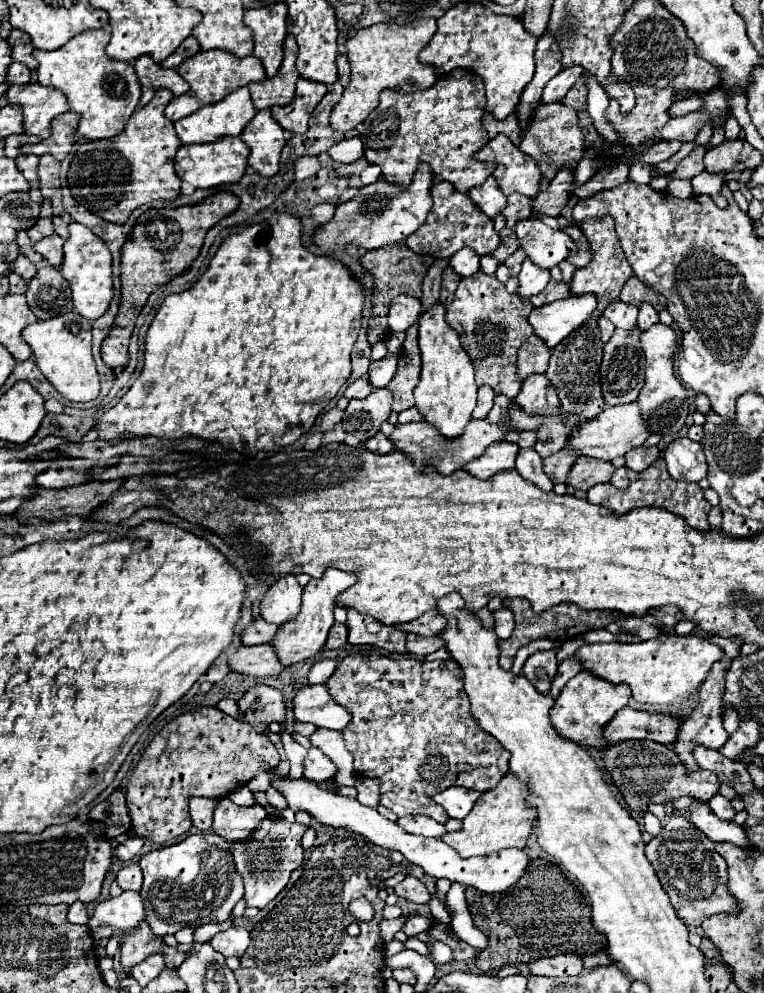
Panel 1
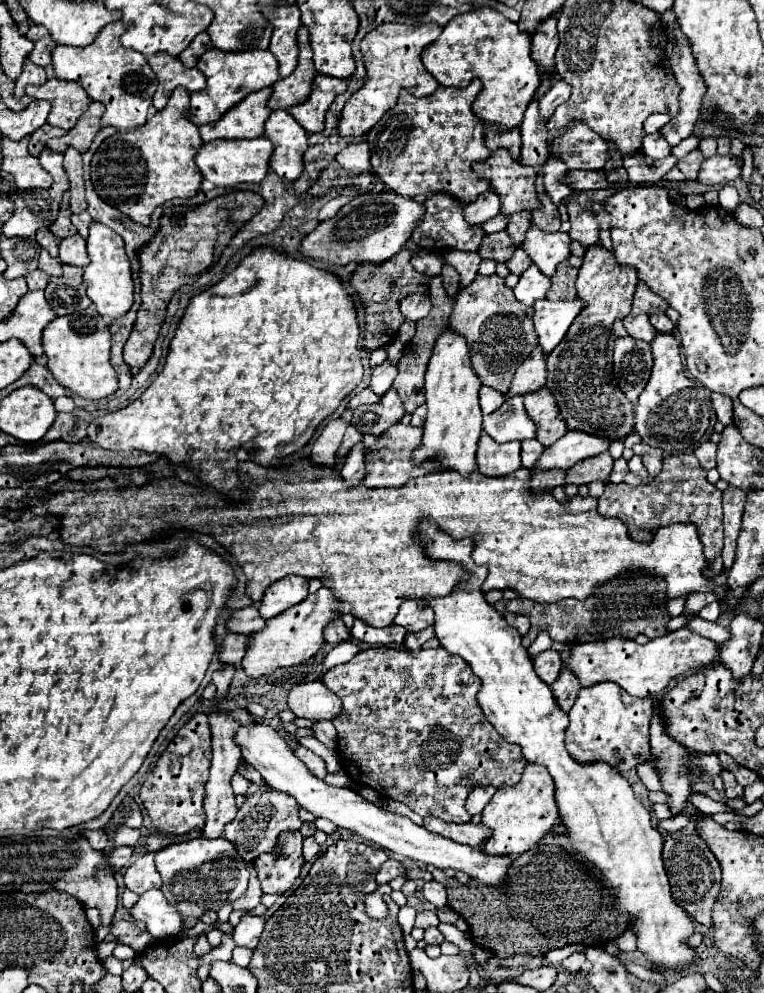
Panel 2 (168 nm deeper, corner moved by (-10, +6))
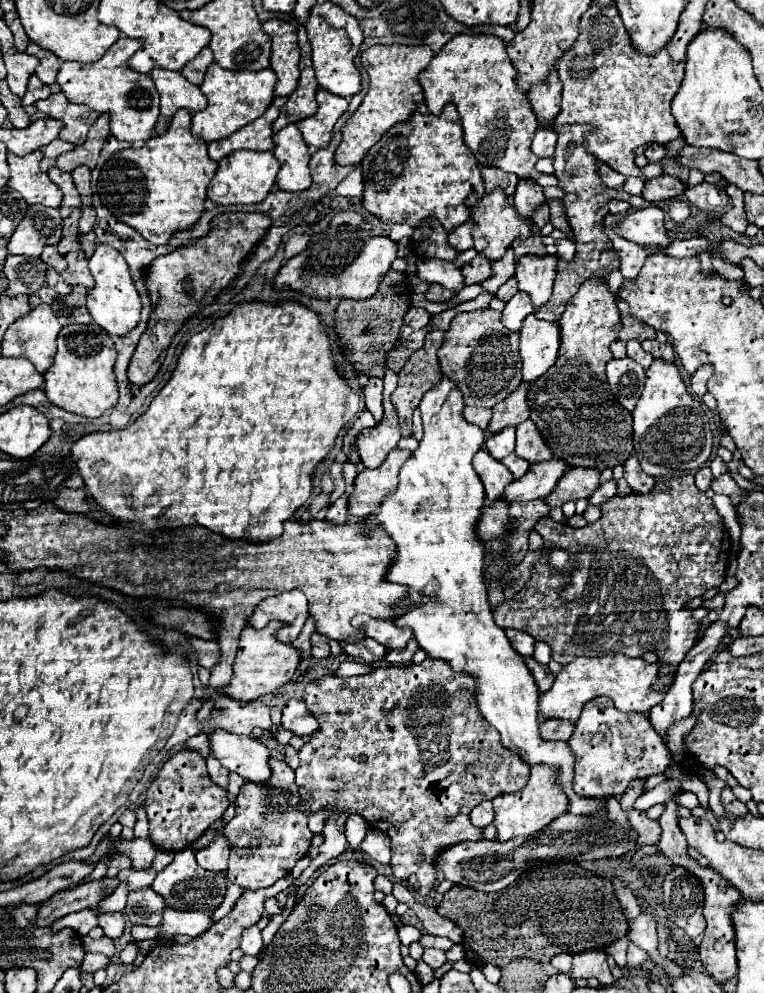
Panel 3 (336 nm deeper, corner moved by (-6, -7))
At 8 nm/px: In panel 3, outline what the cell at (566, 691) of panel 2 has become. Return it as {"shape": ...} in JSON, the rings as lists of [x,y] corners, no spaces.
{"shape":[[[547,720],[541,726],[543,740],[563,740],[563,742],[567,742],[571,738],[571,732],[573,732],[571,724],[563,722],[563,720]]]}

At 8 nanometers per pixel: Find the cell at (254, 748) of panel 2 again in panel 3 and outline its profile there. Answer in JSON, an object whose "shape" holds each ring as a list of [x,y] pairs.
{"shape":[[[217,728],[209,734],[209,748],[227,770],[237,772],[249,782],[261,784],[271,776],[269,748],[253,736],[239,736]]]}

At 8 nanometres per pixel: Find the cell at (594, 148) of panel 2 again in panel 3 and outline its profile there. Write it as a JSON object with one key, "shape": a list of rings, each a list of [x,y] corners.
{"shape":[[[599,164],[599,176],[601,176],[601,180],[603,180],[609,188],[623,190],[623,186],[625,186],[625,176],[621,176],[621,174],[617,174],[615,170],[607,168],[607,164]]]}

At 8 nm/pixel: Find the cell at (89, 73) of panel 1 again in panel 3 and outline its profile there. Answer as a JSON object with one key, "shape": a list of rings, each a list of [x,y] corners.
{"shape":[[[121,36],[107,54],[91,64],[81,62],[63,62],[57,84],[63,94],[75,102],[93,108],[99,114],[111,114],[111,132],[117,140],[125,142],[145,142],[153,136],[157,118],[159,118],[159,92],[149,74],[135,72],[127,60],[137,52],[139,40]]]}

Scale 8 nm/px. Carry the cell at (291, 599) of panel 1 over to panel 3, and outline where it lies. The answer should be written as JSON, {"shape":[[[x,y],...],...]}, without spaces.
{"shape":[[[289,590],[261,600],[255,606],[249,624],[253,628],[263,628],[271,620],[279,620],[283,622],[283,628],[277,630],[277,638],[281,642],[291,642],[301,634],[307,616],[309,616],[309,606],[305,594],[299,590]]]}

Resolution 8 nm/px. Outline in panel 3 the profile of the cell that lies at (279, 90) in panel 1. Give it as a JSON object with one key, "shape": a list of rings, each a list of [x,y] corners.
{"shape":[[[299,26],[299,46],[301,46],[301,78],[297,90],[289,96],[287,104],[281,108],[279,118],[273,124],[273,130],[279,132],[281,128],[295,124],[297,120],[309,118],[311,114],[317,112],[317,102],[315,102],[315,92],[319,88],[311,64],[311,44],[307,40],[307,32],[303,26]]]}

